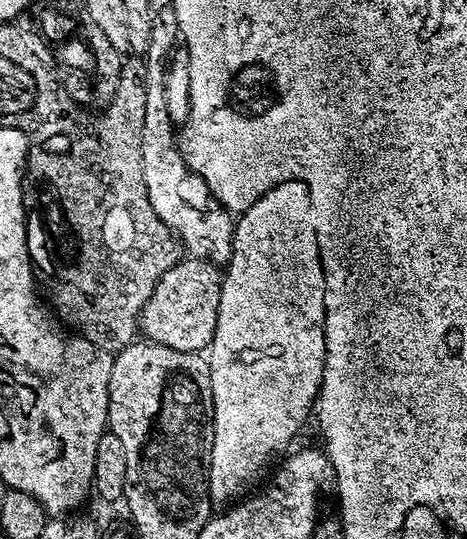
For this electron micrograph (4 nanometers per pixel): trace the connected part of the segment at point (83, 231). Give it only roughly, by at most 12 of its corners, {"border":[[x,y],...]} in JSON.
{"border":[[146,63],[36,143],[28,254],[69,330],[137,340],[180,242],[146,195]]}

